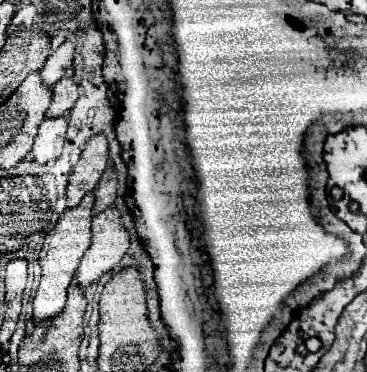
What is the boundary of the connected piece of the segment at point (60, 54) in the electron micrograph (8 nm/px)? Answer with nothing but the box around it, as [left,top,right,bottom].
[39,42,75,86]

